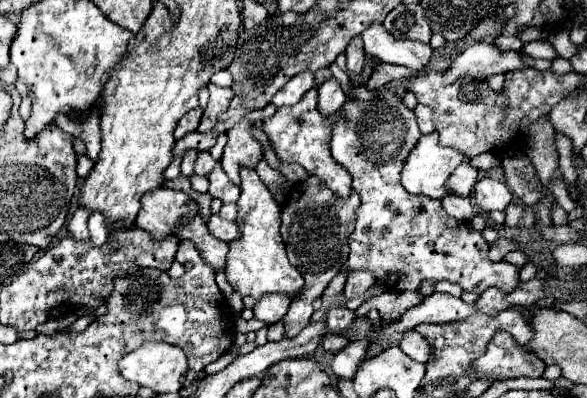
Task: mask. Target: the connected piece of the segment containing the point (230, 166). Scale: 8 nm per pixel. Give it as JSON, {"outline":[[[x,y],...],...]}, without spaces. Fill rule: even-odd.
{"outline":[[[242,119],[228,131],[228,143],[222,155],[224,171],[236,185],[240,185],[240,167],[254,169],[262,159],[262,147],[250,133],[250,125],[250,121]]]}

